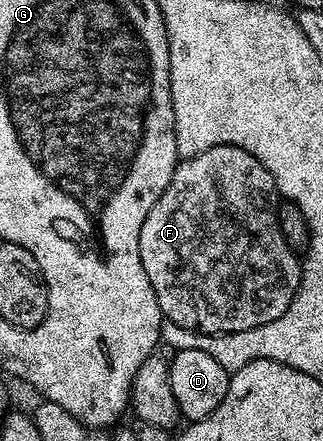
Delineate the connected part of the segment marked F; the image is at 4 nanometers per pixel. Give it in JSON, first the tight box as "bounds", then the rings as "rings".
{"bounds":[138,145,302,333],"rings":[[[219,145],[210,147],[193,157],[183,158],[177,164],[174,175],[162,191],[158,203],[150,207],[150,215],[146,215],[146,223],[142,223],[142,231],[138,235],[138,251],[142,259],[142,267],[146,267],[146,279],[150,279],[150,287],[154,287],[154,295],[158,299],[160,316],[164,321],[173,321],[183,329],[194,329],[198,333],[233,333],[234,331],[250,331],[250,327],[262,327],[262,323],[274,323],[278,315],[282,315],[290,307],[294,295],[300,286],[300,270],[302,261],[298,254],[286,243],[282,231],[278,227],[276,208],[280,206],[282,198],[276,191],[276,181],[262,167],[250,151],[242,151],[242,147],[233,145]]]}

